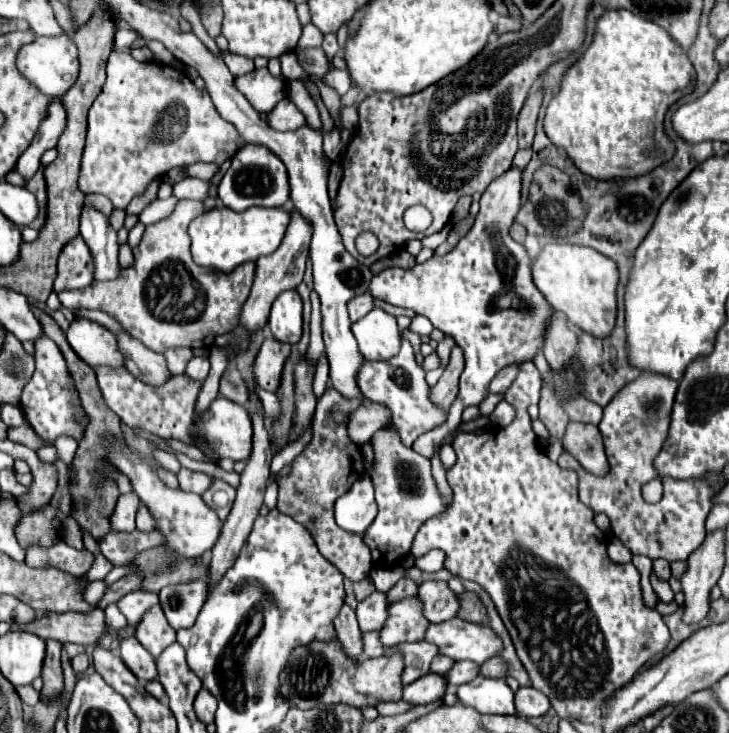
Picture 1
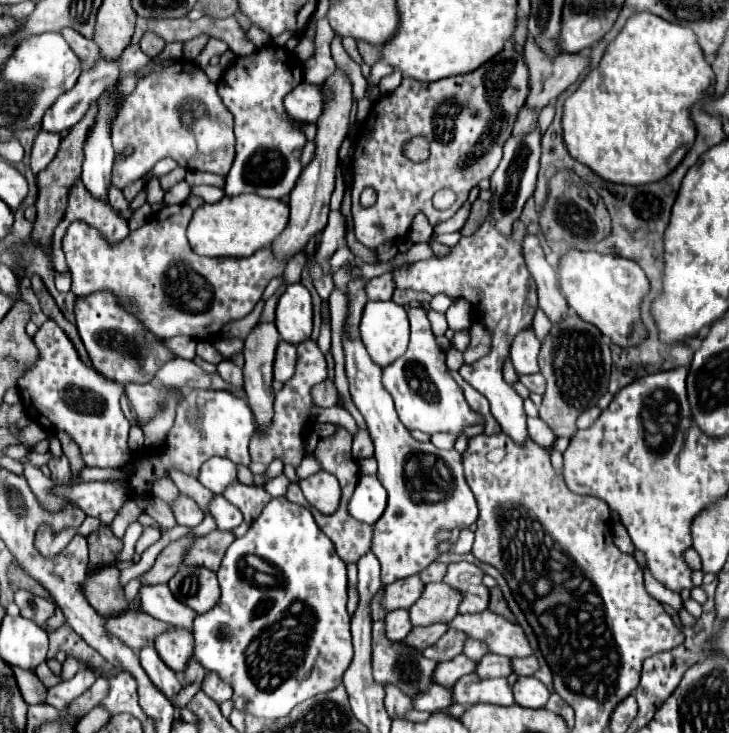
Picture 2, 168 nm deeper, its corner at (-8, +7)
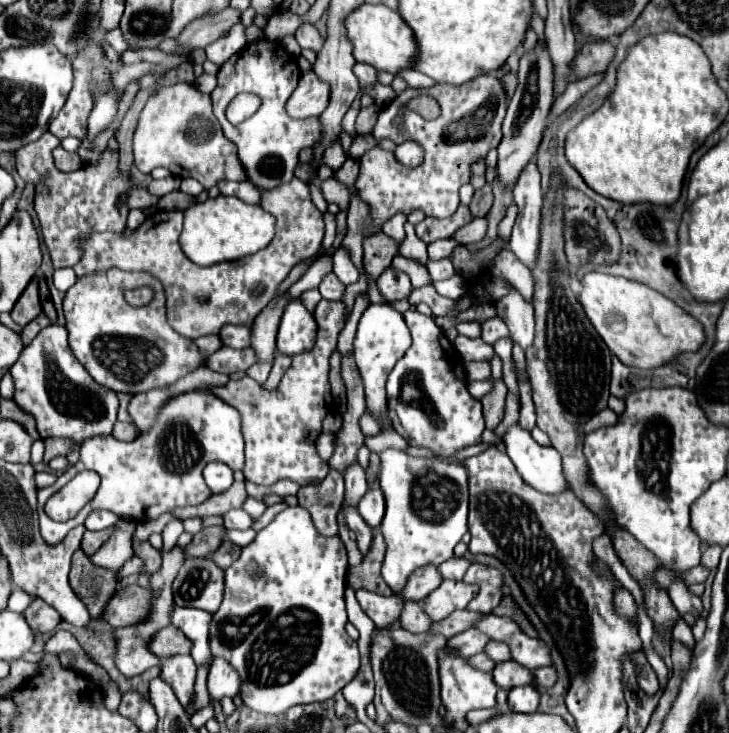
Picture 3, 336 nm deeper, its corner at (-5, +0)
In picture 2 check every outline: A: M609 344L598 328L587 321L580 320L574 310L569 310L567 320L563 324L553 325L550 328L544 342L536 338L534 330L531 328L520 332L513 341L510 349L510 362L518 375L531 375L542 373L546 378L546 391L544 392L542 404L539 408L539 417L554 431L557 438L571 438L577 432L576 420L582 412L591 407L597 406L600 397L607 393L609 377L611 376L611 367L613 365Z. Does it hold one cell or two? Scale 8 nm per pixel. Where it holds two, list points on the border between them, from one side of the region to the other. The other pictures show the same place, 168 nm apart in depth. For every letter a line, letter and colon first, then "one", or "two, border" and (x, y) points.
A: two, border (541, 342), (537, 357), (539, 371)

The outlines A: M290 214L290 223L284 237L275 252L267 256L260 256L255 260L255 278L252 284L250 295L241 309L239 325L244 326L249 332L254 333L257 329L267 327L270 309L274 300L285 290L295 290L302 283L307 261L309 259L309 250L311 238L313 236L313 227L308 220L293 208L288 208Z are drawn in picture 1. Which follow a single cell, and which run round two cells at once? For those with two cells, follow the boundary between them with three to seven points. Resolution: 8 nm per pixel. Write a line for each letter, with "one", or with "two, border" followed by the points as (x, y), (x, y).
A: one

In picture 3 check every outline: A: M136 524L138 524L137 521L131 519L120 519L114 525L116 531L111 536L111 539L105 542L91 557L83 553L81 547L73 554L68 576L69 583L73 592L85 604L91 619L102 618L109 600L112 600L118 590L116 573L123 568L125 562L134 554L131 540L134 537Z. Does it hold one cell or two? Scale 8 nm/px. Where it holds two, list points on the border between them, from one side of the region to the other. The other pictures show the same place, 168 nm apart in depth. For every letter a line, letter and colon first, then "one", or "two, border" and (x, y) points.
A: two, border (90, 557), (89, 559), (95, 565), (116, 572)

